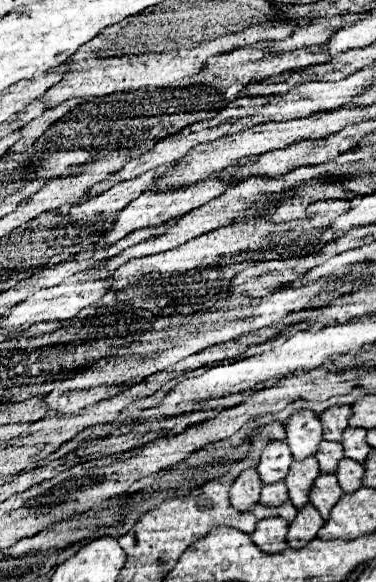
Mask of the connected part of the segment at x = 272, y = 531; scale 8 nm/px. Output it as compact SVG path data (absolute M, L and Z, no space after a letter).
M272 516L272 518L262 518L256 522L256 530L250 534L250 540L264 552L274 554L284 550L286 544L286 530L288 530L288 522L280 516Z

